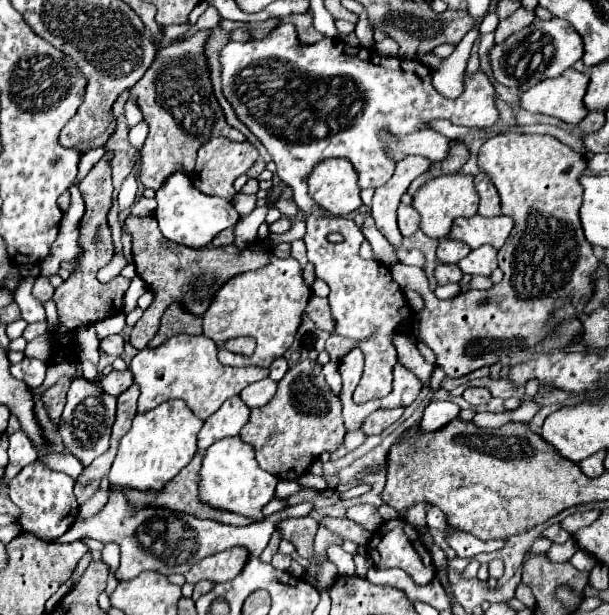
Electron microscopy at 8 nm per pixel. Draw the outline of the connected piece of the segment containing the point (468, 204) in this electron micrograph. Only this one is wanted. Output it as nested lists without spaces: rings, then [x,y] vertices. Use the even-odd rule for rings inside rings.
[[[449,174],[449,176],[437,176],[429,182],[425,182],[417,194],[413,196],[413,204],[411,204],[419,216],[421,216],[421,222],[419,222],[419,228],[429,236],[429,238],[445,238],[451,230],[451,224],[457,216],[473,216],[477,214],[477,190],[475,190],[475,184],[473,184],[473,176],[467,176],[467,174]]]

